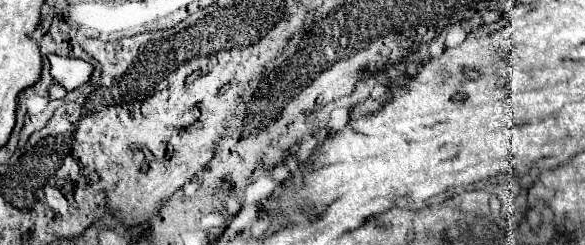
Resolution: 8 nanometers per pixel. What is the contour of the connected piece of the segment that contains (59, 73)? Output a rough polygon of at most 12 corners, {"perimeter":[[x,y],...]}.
{"perimeter":[[49,55],[55,83],[73,91],[95,69],[85,59]]}

